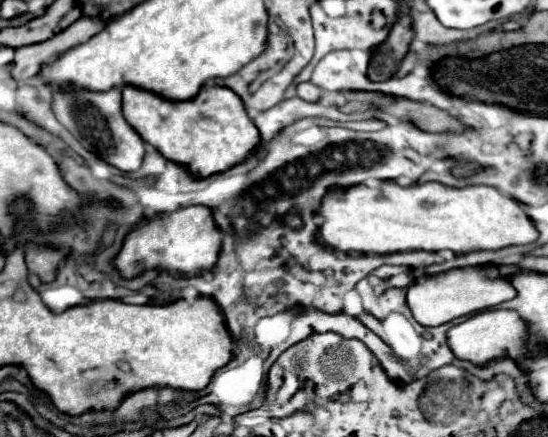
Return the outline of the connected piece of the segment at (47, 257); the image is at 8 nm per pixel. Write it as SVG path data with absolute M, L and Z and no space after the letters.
M27 245L25 249L25 261L27 269L41 279L41 283L51 283L55 279L57 269L65 261L63 251L47 249L47 247L37 247L37 245Z

